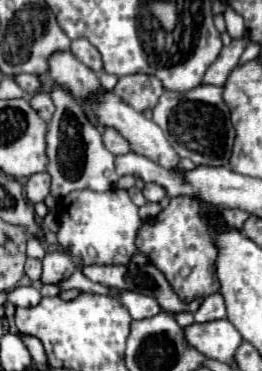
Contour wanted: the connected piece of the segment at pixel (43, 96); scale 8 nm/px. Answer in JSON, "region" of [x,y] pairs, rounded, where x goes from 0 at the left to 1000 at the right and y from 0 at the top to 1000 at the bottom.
{"region":[[[179,248],[126,253],[126,259],[111,264],[111,280],[118,280],[118,291],[134,291],[134,302],[149,302],[149,313],[156,313],[172,329],[195,323],[195,313],[202,313],[202,302],[210,302],[210,286],[195,280],[195,259],[187,259]]]}

